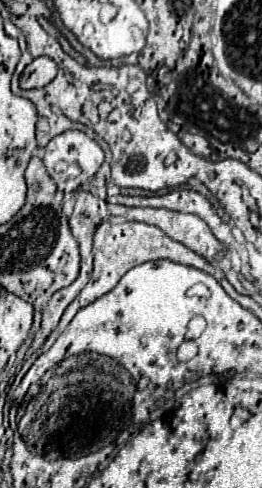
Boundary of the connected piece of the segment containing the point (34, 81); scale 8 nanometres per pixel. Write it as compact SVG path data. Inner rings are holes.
M36 57L20 75L22 89L38 89L56 77L56 63L50 57Z

